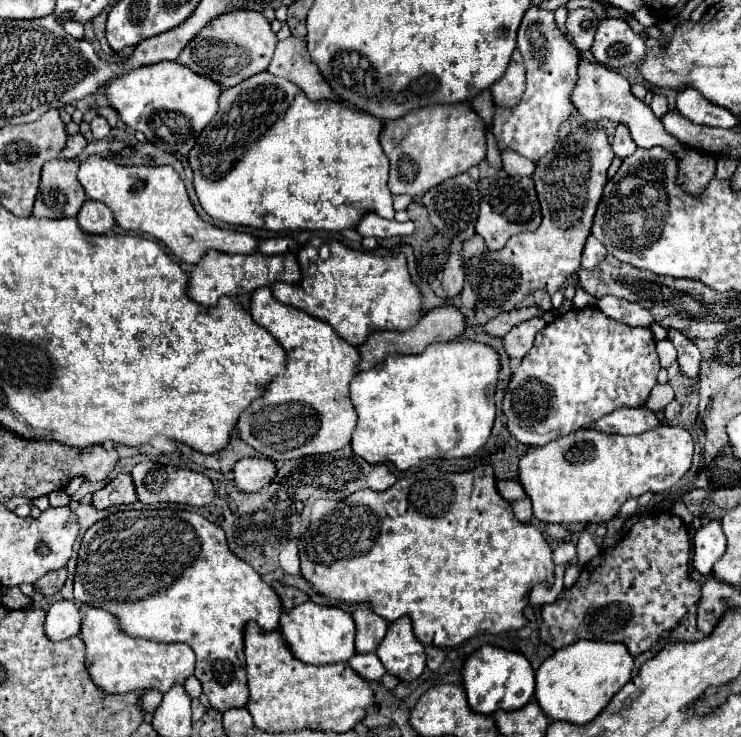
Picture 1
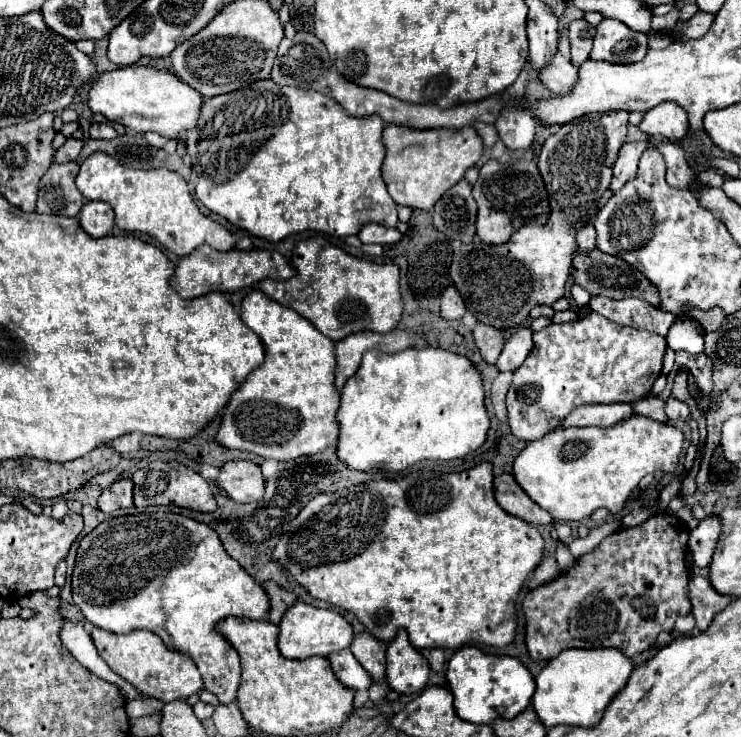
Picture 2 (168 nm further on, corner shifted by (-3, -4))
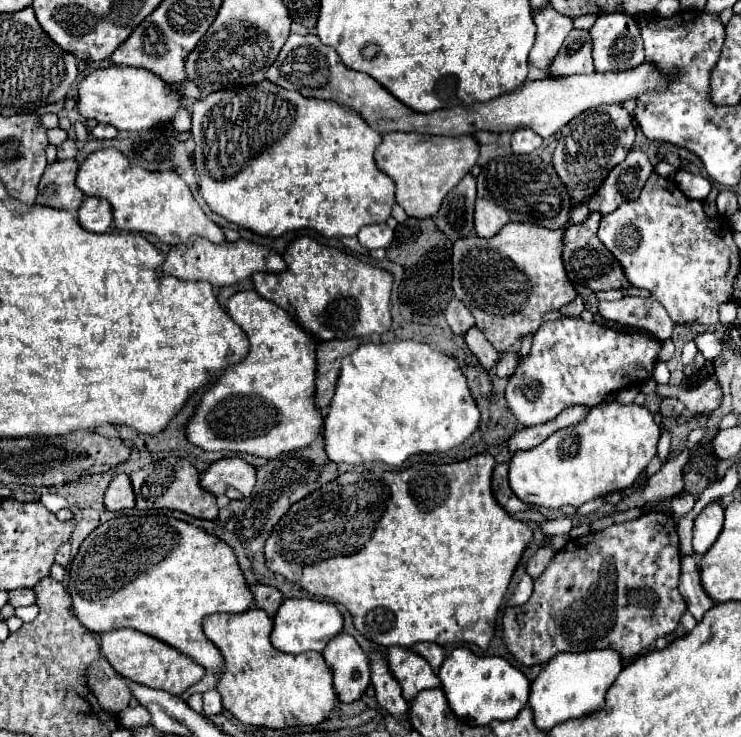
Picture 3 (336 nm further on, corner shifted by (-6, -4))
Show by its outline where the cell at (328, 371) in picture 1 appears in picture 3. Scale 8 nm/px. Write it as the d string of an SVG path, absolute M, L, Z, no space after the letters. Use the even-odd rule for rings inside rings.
M249 290L249 292L237 292L229 298L227 302L227 312L229 316L243 328L243 332L247 334L249 338L249 352L247 356L239 362L239 364L233 364L229 366L209 388L207 392L201 396L201 402L199 406L195 408L193 416L189 418L189 422L185 424L183 432L185 432L185 438L187 440L193 440L195 446L203 448L203 450L231 450L231 452L247 452L247 454L253 454L253 456L261 456L261 458L277 458L281 452L291 452L291 450L297 450L301 446L309 446L309 442L319 434L319 428L323 426L323 418L319 414L319 410L315 408L315 402L313 402L313 396L315 396L315 342L313 338L305 332L305 330L299 330L297 324L293 322L293 318L289 314L285 314L283 308L279 308L277 304L261 298L255 290Z

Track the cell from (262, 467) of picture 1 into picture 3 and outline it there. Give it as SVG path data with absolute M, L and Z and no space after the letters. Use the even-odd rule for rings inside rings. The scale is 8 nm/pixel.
M221 458L201 474L201 488L213 496L225 494L229 500L241 500L255 486L255 468L241 458Z

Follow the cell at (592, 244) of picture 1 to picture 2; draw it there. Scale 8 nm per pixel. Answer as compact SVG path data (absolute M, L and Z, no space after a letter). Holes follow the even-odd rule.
M592 224L584 226L578 236L576 236L576 242L578 242L578 248L582 254L592 254L594 248L596 248L596 230Z

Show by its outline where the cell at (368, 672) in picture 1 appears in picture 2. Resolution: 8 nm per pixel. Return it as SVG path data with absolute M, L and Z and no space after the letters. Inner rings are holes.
M342 650L340 654L332 654L328 658L332 662L334 674L338 676L338 680L354 690L368 690L372 686L372 678L370 674L362 668L362 664L356 662L354 654L350 650Z

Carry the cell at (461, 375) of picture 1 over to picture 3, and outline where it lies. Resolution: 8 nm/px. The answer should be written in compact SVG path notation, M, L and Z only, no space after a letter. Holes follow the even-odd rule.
M395 340L385 344L363 342L341 362L337 390L323 424L323 440L329 460L337 464L385 462L395 468L411 454L447 452L459 446L477 430L477 426L479 408L455 358L435 352L427 344L415 340Z

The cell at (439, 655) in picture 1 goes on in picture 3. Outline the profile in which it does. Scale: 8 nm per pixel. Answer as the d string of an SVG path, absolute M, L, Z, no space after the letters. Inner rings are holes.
M417 642L417 644L413 644L413 646L409 646L411 650L415 650L415 652L419 652L429 664L431 664L431 668L437 672L439 670L439 666L443 664L443 658L445 658L445 652L443 652L443 648L441 646L437 646L437 644L429 644L429 642Z

